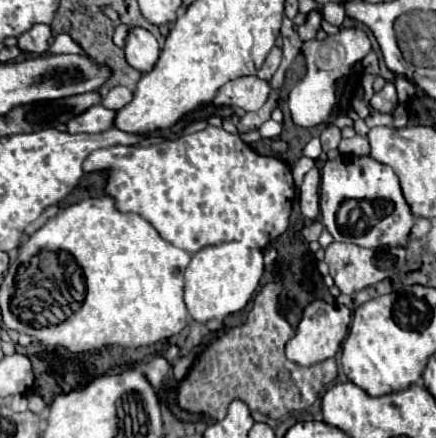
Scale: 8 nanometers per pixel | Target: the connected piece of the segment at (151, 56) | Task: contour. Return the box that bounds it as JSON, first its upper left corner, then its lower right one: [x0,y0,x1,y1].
[124,28,160,74]

